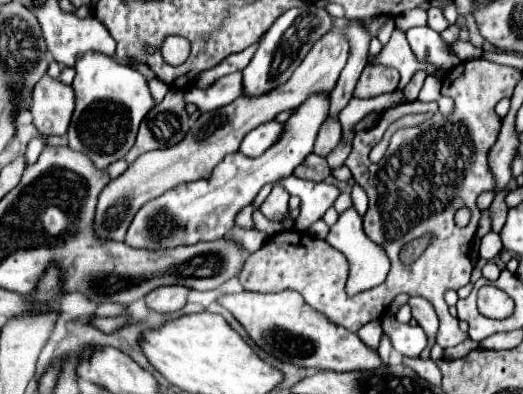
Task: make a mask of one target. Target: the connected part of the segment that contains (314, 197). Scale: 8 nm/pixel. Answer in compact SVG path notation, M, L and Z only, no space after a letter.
M288 175L288 177L280 179L278 185L282 185L290 195L298 195L302 201L300 215L296 217L296 223L294 223L294 227L298 231L310 229L310 225L314 221L318 221L326 209L332 207L334 199L340 193L338 187L334 187L334 185L306 181L306 179L300 179L296 175Z

